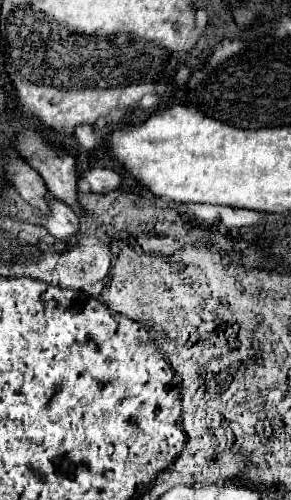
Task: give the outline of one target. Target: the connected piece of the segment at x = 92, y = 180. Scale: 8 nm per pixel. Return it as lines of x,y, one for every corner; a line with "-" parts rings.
89,169
87,173
83,173
83,179
95,193
113,191
121,187
121,173
115,169

